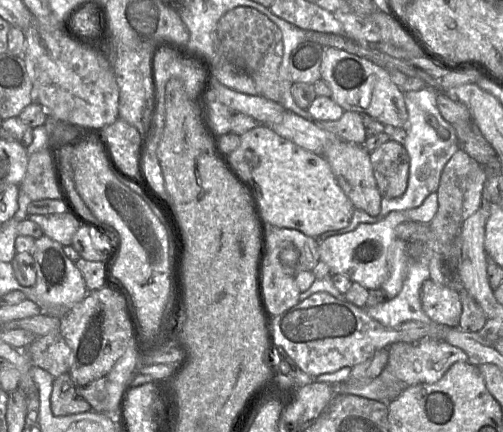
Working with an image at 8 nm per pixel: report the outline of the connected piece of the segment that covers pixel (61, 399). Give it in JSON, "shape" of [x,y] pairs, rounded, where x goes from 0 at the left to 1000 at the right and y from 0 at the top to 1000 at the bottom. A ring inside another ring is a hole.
{"shape":[[[137,863],[107,875],[99,944],[107,963],[131,963],[183,949],[179,935],[151,910],[151,889]]]}

